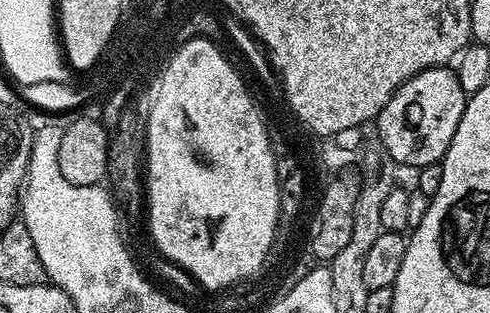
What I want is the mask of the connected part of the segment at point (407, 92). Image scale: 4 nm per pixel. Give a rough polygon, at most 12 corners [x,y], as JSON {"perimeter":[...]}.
{"perimeter":[[427,68],[374,121],[389,161],[441,163],[466,93]]}

